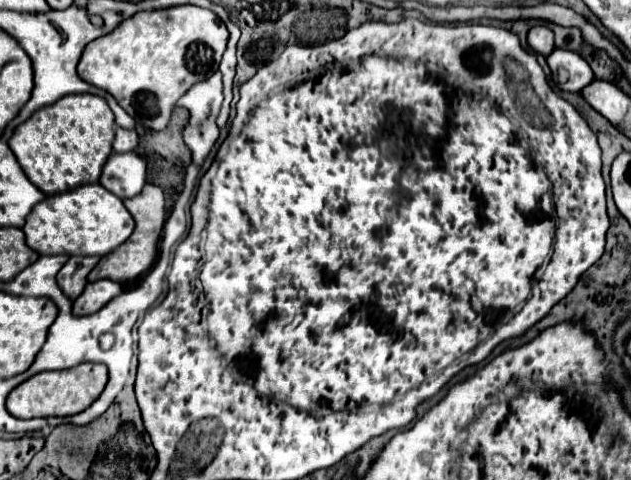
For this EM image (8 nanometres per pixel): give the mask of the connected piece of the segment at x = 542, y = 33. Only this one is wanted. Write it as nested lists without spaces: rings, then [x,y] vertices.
[[[535,26],[535,28],[531,28],[531,32],[527,36],[527,42],[541,56],[549,56],[549,52],[555,48],[555,44],[553,44],[553,32],[547,26]]]

